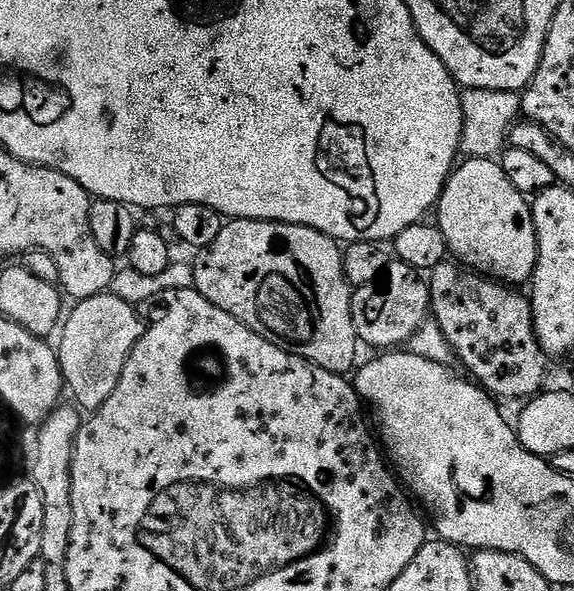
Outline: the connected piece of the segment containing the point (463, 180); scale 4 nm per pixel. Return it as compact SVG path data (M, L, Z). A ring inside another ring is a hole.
M463 159L446 179L437 212L436 223L444 234L449 255L459 265L507 286L522 286L518 284L533 277L538 243L532 204L508 182L508 174L497 159Z

